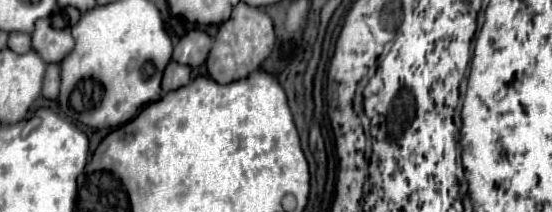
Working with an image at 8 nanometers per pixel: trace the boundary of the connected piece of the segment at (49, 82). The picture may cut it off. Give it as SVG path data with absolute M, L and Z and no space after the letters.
M50 64L46 68L42 96L50 98L50 100L56 100L58 98L58 90L60 90L60 66L58 64Z

